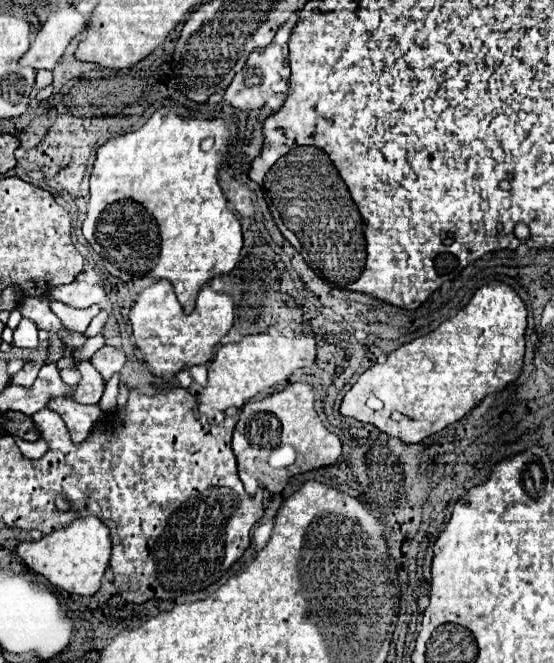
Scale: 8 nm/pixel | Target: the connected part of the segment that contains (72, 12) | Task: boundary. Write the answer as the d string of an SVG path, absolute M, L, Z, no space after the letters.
M67 6L53 12L37 32L29 52L19 62L35 70L41 68L53 70L53 66L63 56L67 44L73 40L75 34L85 30L85 26L87 26L87 18L79 14L75 6Z

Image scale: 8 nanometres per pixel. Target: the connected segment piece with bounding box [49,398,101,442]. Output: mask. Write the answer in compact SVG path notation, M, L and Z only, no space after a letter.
M69 398L51 400L49 408L59 412L59 416L63 416L63 420L69 428L69 434L75 442L83 440L87 436L87 432L91 432L91 428L95 426L97 418L101 416L99 406L81 406Z

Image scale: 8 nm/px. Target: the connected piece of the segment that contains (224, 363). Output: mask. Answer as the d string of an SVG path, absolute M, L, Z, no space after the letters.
M249 334L241 342L219 346L215 358L207 364L209 378L207 386L199 394L199 412L213 418L215 410L227 410L231 406L243 408L255 394L269 390L275 384L287 382L293 370L313 364L315 360L315 338L307 336L285 336L285 334Z

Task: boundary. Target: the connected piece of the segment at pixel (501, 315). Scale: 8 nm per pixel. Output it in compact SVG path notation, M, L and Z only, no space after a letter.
M505 282L481 286L471 300L433 332L401 344L385 362L367 368L341 402L341 414L375 424L407 444L443 430L471 412L487 394L517 380L525 354L527 308Z

